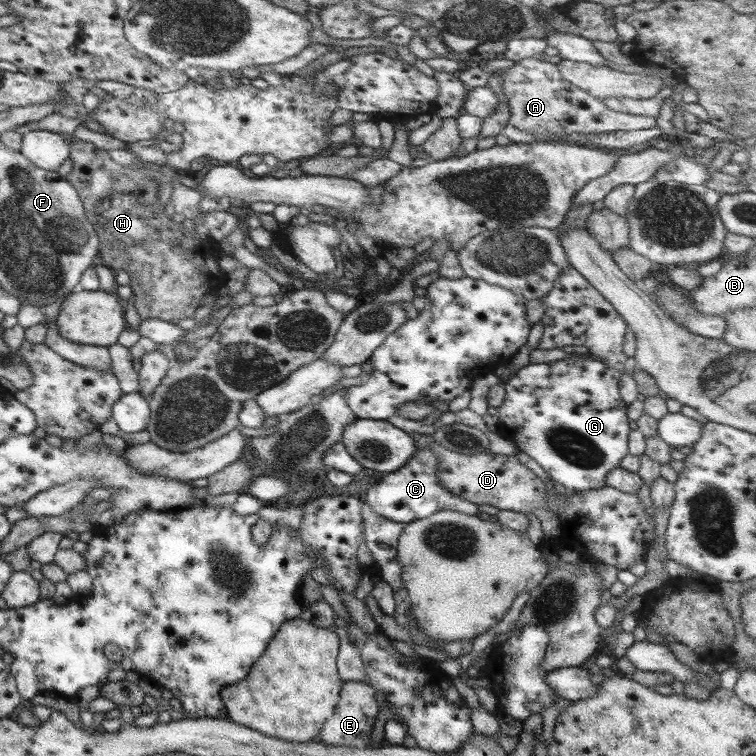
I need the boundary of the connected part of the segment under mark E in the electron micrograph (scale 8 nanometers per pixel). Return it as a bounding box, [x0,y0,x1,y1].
[313,680,378,747]

